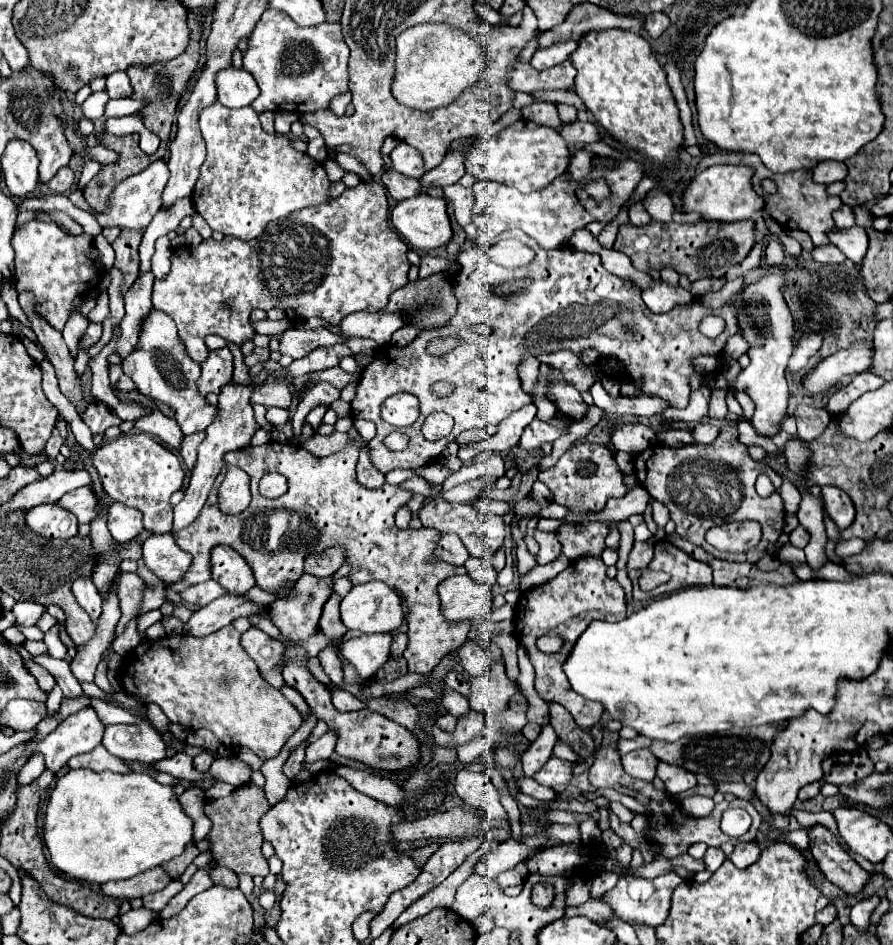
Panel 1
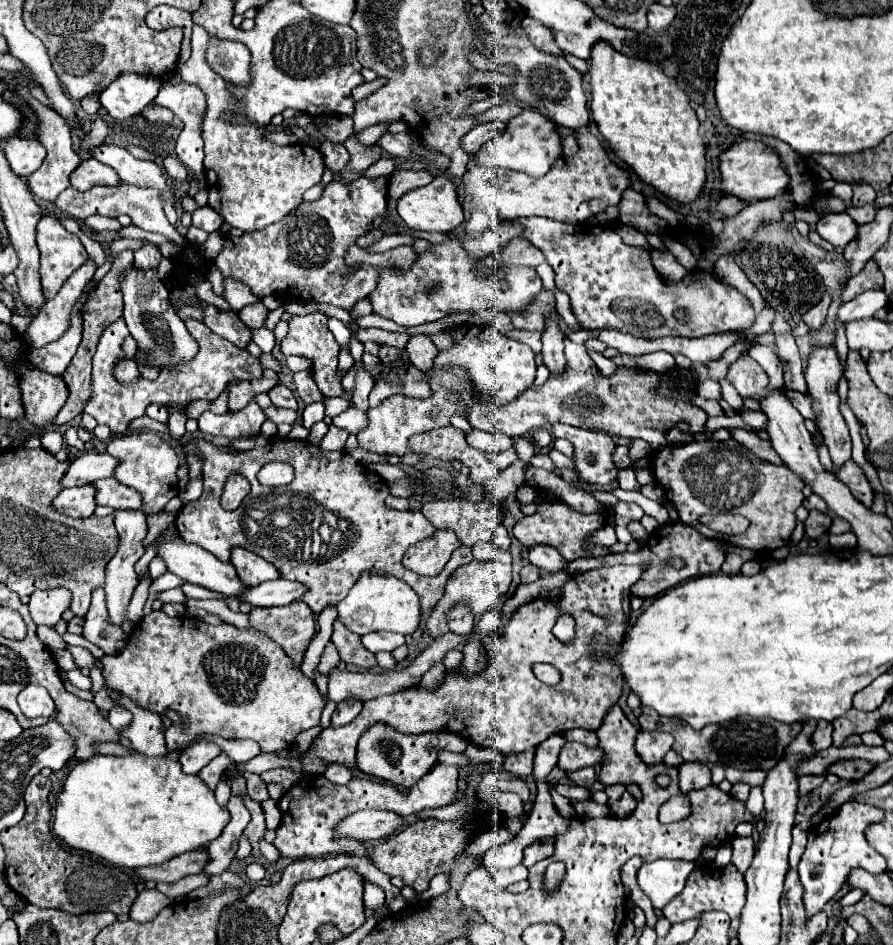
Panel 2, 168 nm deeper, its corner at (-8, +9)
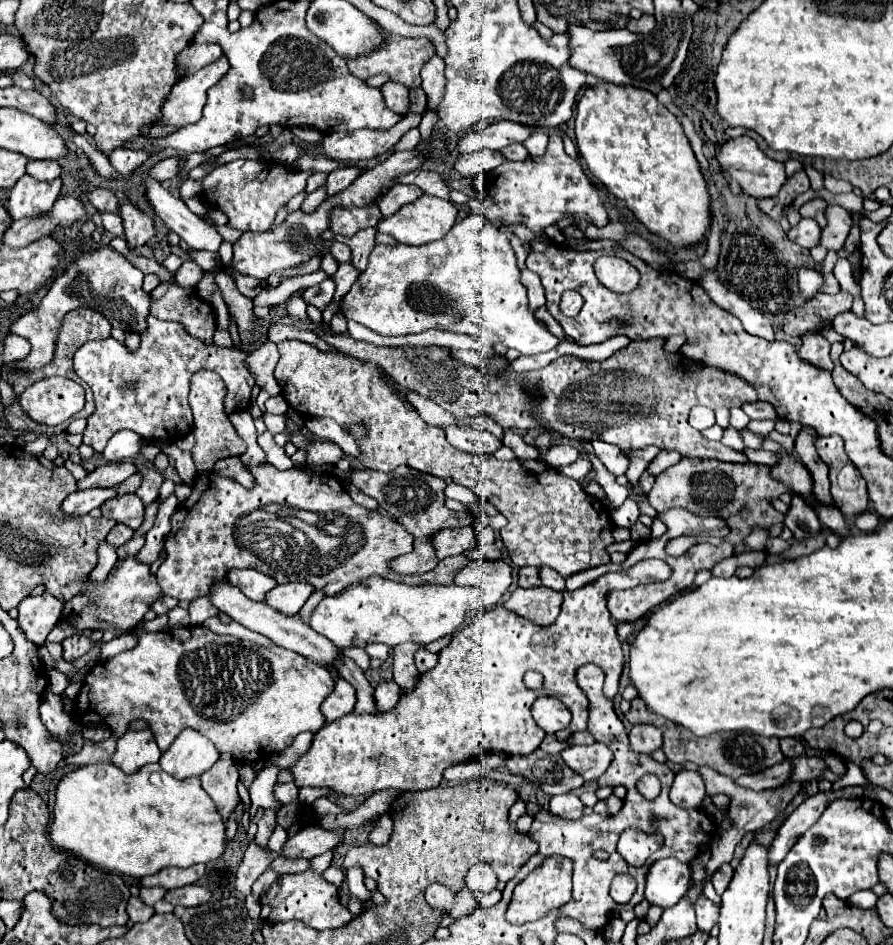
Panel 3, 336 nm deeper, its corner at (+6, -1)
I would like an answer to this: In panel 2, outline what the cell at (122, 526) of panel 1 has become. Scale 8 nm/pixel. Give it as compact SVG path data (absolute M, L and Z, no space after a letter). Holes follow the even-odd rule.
M116 510L114 512L114 524L116 524L116 530L120 534L120 548L118 548L116 556L106 566L106 584L104 584L104 590L106 590L106 602L108 602L110 622L114 626L122 628L122 624L126 622L126 608L130 604L134 588L138 586L138 574L134 570L134 564L144 554L142 540L146 536L146 514L142 510Z

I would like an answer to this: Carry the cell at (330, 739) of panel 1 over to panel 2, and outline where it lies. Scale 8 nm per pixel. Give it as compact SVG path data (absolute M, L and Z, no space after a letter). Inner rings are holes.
M344 700L338 704L338 708L334 710L332 714L332 722L330 722L330 728L338 728L338 726L346 726L350 724L362 710L362 702L358 700Z

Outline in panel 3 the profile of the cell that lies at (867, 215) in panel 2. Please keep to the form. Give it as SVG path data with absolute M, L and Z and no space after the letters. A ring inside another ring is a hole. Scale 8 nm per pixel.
M828 206L826 218L828 218L828 226L820 234L820 246L838 252L846 242L852 218L842 206Z

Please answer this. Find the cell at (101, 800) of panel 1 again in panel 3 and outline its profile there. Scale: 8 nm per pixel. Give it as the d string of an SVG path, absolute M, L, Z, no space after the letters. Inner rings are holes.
M98 762L98 764L88 764L88 766L82 766L82 768L76 768L72 772L68 772L58 788L56 788L56 804L54 804L54 820L50 824L50 838L54 842L54 846L62 848L62 850L70 850L78 856L82 856L86 862L90 862L92 866L102 866L110 872L116 872L116 874L124 874L124 876L132 876L132 878L144 878L144 876L150 876L166 866L178 866L178 868L188 868L188 866L194 866L194 864L206 864L206 862L212 862L212 860L218 860L222 856L222 852L226 850L226 826L224 826L224 820L218 812L218 808L214 806L212 798L206 794L206 790L200 786L200 778L184 778L184 780L176 780L172 778L170 774L166 774L160 764L148 764L148 766L142 766L136 774L124 774L120 768L116 768L114 764L110 762Z

